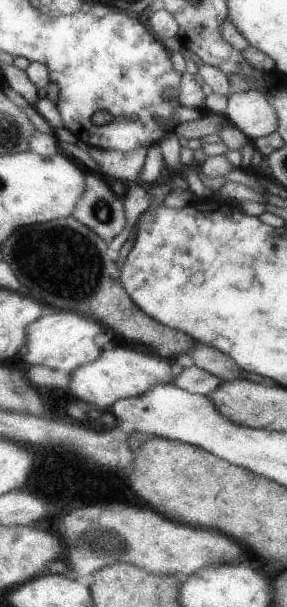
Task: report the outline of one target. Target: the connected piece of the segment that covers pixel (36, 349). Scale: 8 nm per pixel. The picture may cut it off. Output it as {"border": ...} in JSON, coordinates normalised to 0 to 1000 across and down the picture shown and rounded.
{"border":[[[181,509],[171,519],[150,519],[91,535],[91,560],[84,570],[66,573],[59,590],[70,590],[70,596],[84,593],[84,600],[153,601],[181,610],[209,608],[247,614],[265,605],[341,590],[355,577],[328,565],[328,554],[362,545],[369,544],[348,530],[307,521],[258,512]]]}

